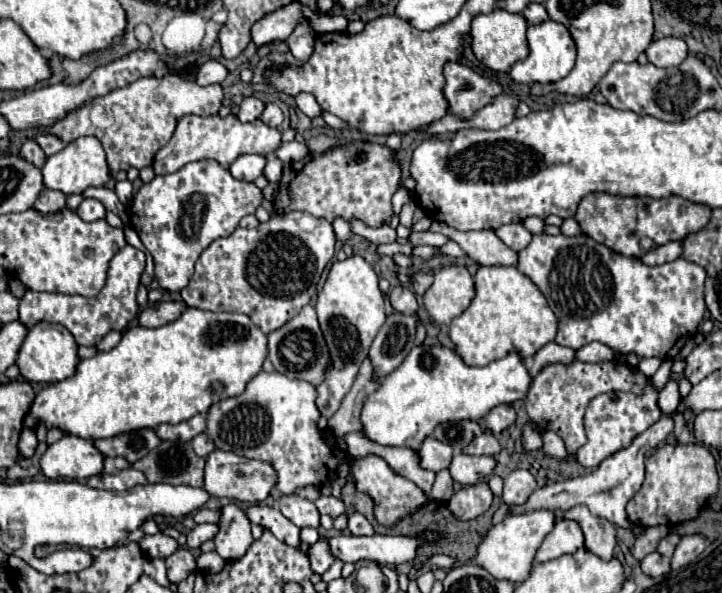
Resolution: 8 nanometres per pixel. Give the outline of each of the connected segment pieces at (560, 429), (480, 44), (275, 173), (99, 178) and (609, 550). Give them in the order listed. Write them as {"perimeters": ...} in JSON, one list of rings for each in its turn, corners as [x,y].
{"perimeters":[[[[576,360],[570,366],[550,364],[532,380],[524,406],[530,420],[534,420],[542,430],[554,430],[564,440],[568,452],[574,454],[586,442],[582,418],[584,418],[584,410],[588,402],[602,392],[614,392],[614,390],[642,394],[646,382],[648,378],[638,368],[628,366],[626,362],[586,364]]],[[[494,10],[490,14],[480,14],[472,20],[472,52],[474,56],[496,72],[508,72],[516,62],[528,56],[528,42],[526,42],[526,28],[528,22],[522,14],[510,14],[506,10]]],[[[268,160],[266,168],[264,168],[264,178],[268,182],[278,182],[282,176],[282,168],[284,168],[284,164],[280,160]]],[[[82,136],[70,144],[66,144],[64,150],[60,150],[54,156],[48,156],[44,166],[42,166],[42,176],[44,176],[44,186],[50,190],[60,190],[62,194],[80,194],[88,186],[104,186],[110,178],[108,166],[106,166],[106,156],[100,140]]],[[[574,506],[572,510],[564,510],[556,514],[556,520],[576,520],[584,532],[586,538],[586,548],[596,554],[602,560],[612,560],[614,558],[614,548],[616,548],[616,528],[606,520],[606,518],[596,518],[590,514],[586,506]]]]}

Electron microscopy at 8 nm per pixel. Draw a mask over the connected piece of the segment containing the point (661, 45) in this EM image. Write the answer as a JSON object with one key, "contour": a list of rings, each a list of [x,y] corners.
{"contour":[[[660,38],[648,46],[646,56],[654,66],[660,68],[680,66],[680,62],[684,62],[684,58],[688,56],[688,46],[684,46],[682,38]]]}

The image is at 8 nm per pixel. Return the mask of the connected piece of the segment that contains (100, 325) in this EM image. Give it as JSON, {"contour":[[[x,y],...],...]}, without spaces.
{"contour":[[[124,246],[112,260],[108,268],[108,280],[102,292],[94,298],[84,296],[66,296],[66,294],[48,294],[48,292],[34,292],[26,290],[26,294],[20,300],[20,322],[30,328],[38,322],[54,322],[66,326],[74,340],[82,346],[96,346],[108,332],[118,330],[122,332],[130,320],[138,314],[136,304],[136,290],[140,286],[140,276],[144,272],[144,252],[136,250],[134,246]]]}

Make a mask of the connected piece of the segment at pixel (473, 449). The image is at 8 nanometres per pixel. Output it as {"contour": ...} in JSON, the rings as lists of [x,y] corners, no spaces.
{"contour":[[[484,432],[482,436],[474,438],[466,448],[466,454],[474,454],[474,456],[494,456],[500,452],[500,442],[494,438],[492,432]]]}

